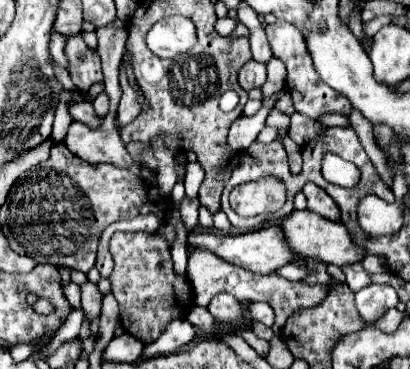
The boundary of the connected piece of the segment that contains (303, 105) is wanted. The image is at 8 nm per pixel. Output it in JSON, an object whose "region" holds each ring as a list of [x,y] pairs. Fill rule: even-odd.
{"region":[[[276,20],[274,24],[268,26],[268,42],[270,42],[270,48],[272,48],[274,56],[280,58],[288,66],[286,88],[288,88],[298,112],[302,112],[302,114],[306,114],[306,116],[314,120],[319,120],[322,112],[338,112],[338,114],[342,115],[348,115],[351,112],[352,106],[350,106],[350,102],[342,94],[338,94],[336,90],[332,90],[328,84],[324,84],[318,78],[318,73],[312,68],[314,64],[312,64],[312,58],[308,54],[302,32],[298,32],[292,24],[288,24],[284,20]]]}

